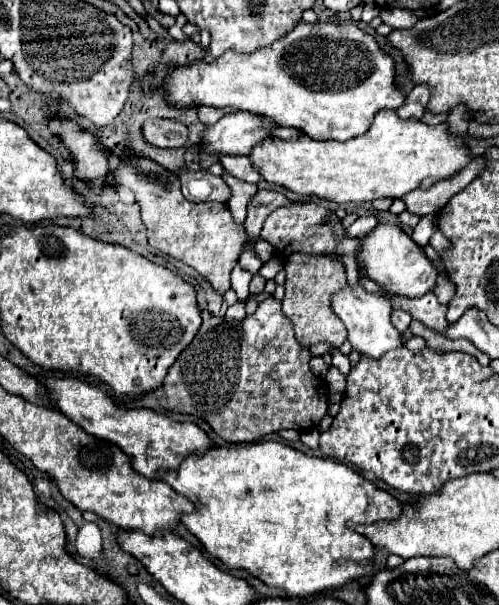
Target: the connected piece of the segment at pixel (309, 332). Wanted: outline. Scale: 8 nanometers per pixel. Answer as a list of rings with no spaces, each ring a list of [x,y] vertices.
[[[301,252],[291,254],[285,260],[283,268],[287,272],[283,314],[291,320],[299,344],[309,348],[313,344],[325,342],[333,348],[339,348],[347,340],[347,330],[343,328],[343,322],[335,316],[335,312],[331,312],[331,296],[335,290],[347,284],[343,264],[329,256],[307,256]]]

